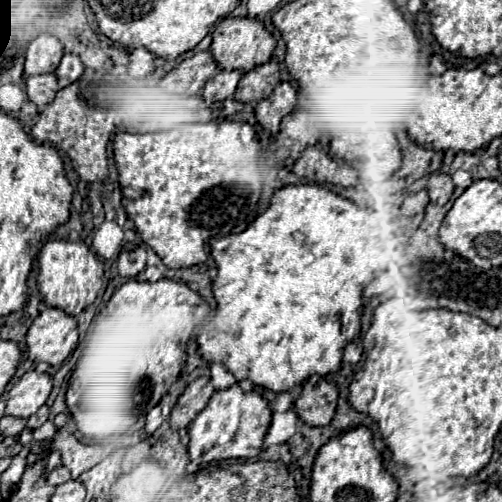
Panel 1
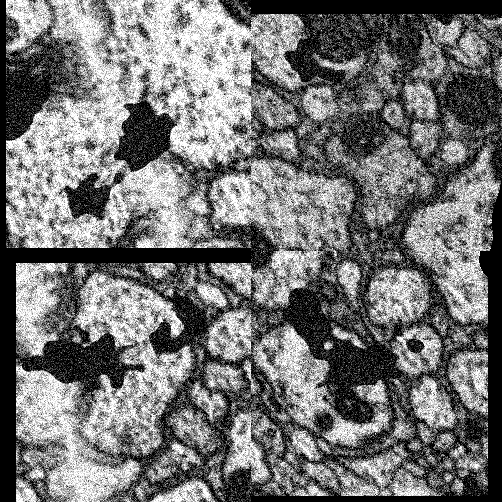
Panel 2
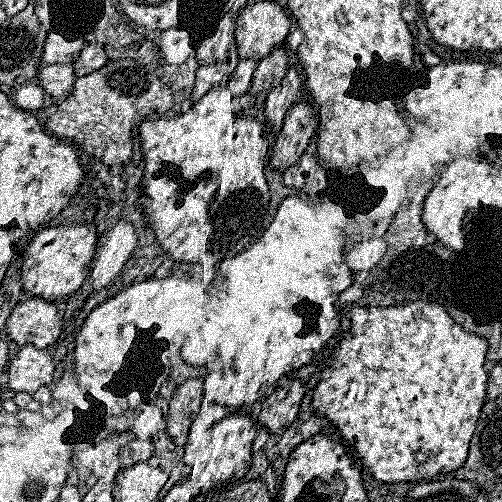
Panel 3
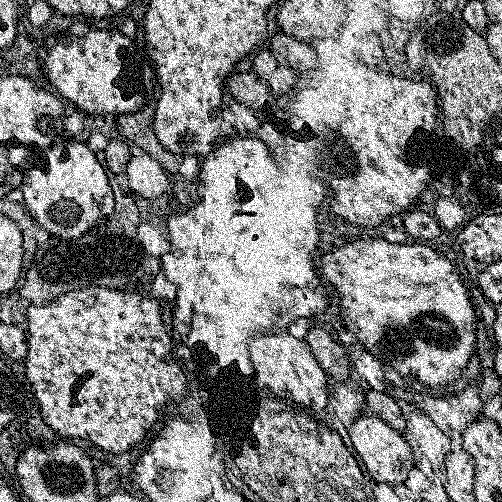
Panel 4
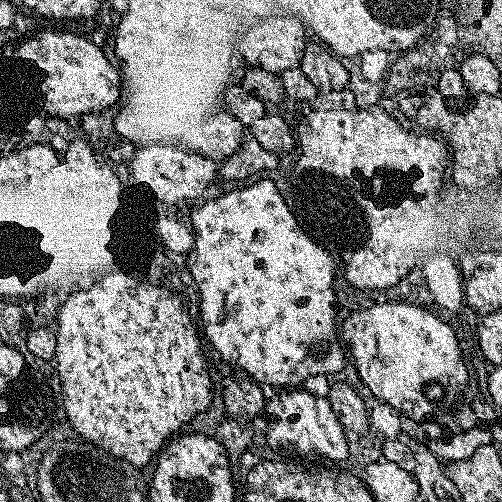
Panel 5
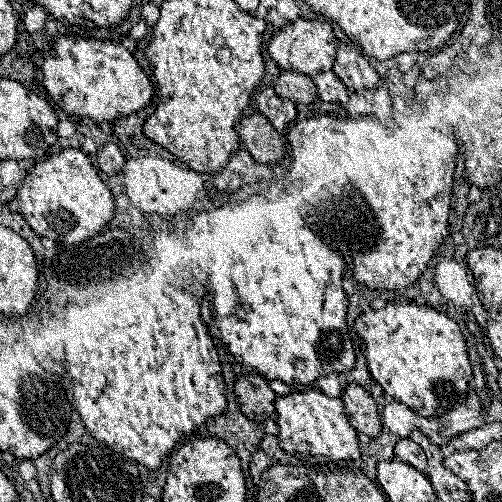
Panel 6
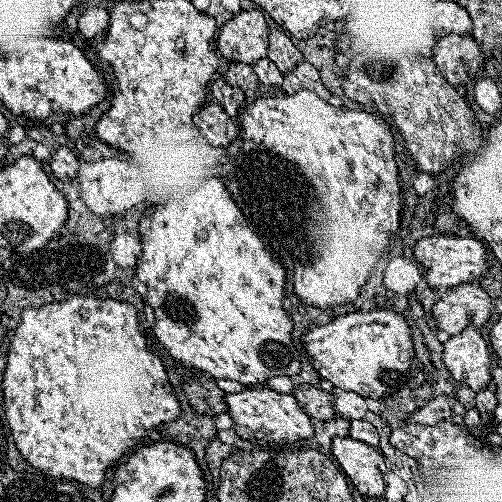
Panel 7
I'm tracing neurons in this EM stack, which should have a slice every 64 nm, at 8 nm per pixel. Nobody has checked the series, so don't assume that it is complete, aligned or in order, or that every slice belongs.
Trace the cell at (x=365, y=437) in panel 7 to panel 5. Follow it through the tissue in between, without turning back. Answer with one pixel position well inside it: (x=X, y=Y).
(x=397, y=452)

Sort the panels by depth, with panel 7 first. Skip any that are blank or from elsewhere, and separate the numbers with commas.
7, 6, 5, 3, 2, 4, 1

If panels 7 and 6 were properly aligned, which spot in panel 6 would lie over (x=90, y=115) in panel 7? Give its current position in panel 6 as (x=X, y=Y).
(x=136, y=115)

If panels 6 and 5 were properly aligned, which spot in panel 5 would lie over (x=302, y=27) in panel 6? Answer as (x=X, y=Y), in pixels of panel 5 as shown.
(x=270, y=25)

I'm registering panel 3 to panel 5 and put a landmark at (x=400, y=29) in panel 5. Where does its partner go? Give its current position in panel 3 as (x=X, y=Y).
(x=152, y=7)

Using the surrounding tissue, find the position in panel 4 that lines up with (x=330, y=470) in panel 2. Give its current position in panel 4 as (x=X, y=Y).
(x=398, y=406)

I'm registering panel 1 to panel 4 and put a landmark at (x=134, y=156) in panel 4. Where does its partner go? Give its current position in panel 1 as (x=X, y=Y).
(x=424, y=188)

